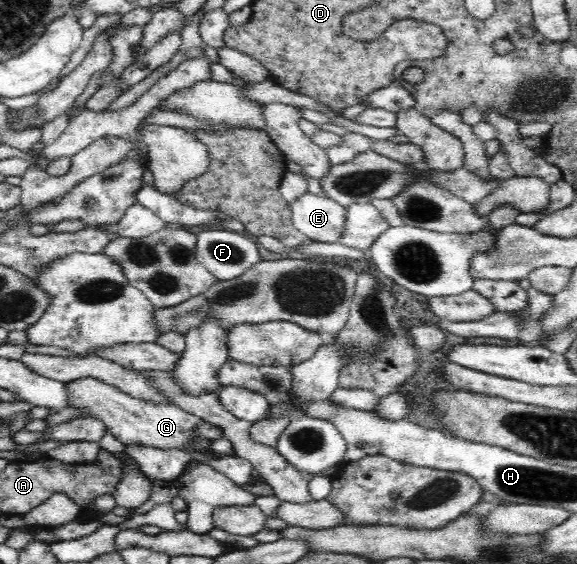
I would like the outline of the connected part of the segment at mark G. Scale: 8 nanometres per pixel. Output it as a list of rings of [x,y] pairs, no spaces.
[[[84,377],[67,384],[69,407],[60,414],[48,415],[45,423],[48,427],[64,424],[80,415],[87,415],[102,421],[112,436],[126,448],[129,445],[144,445],[162,450],[184,450],[195,438],[206,440],[222,439],[224,434],[220,428],[191,415],[175,404],[162,406],[138,400],[118,388],[110,386],[99,379]]]

